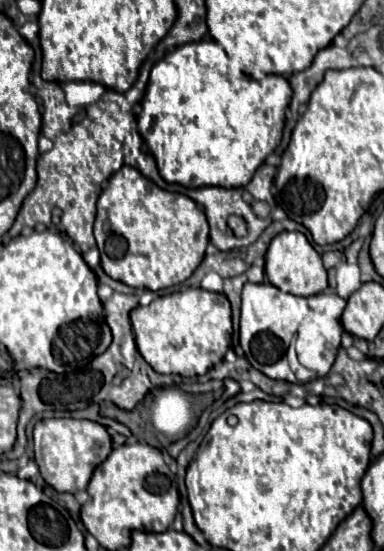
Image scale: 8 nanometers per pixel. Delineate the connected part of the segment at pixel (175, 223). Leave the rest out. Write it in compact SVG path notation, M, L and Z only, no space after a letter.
M122 167L98 199L94 237L106 275L130 287L158 291L186 281L200 265L208 245L208 221L190 197L164 191L134 167Z

